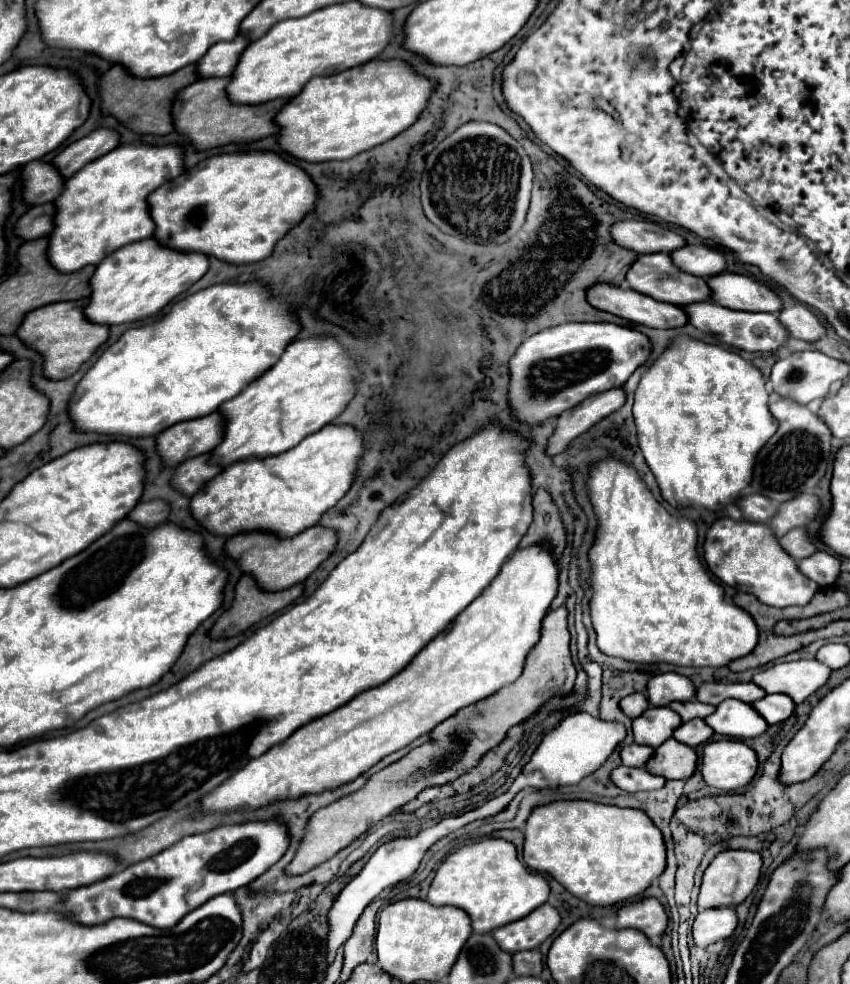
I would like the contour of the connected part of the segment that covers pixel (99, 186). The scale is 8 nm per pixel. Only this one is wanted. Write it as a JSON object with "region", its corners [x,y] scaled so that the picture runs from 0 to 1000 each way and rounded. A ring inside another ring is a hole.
{"region":[[[155,144],[144,146],[127,154],[127,159],[118,159],[118,163],[111,163],[108,167],[101,167],[89,179],[85,179],[78,185],[78,191],[71,201],[66,201],[66,232],[59,238],[59,252],[56,262],[61,270],[71,276],[89,276],[104,268],[115,268],[120,262],[125,262],[136,252],[169,244],[181,240],[181,224],[176,220],[174,209],[174,197],[186,191],[186,179],[188,183],[202,183],[216,175],[216,150],[209,146],[193,146],[181,148],[174,144]]]}

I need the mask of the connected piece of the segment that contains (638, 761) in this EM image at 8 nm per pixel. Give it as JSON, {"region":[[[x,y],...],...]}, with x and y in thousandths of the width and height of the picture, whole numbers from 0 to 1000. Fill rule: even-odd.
{"region":[[[753,756],[734,758],[732,764],[729,764],[732,776],[741,778],[741,780],[755,780],[755,778],[760,778],[760,774],[767,770],[767,766],[769,766],[769,760],[753,758]]]}

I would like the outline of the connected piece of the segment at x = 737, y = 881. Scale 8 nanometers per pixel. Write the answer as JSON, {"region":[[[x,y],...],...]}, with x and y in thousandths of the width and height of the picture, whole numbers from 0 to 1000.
{"region":[[[852,864],[852,866],[847,866],[828,886],[824,911],[821,911],[821,925],[875,917],[878,911],[892,898],[894,884],[896,884],[896,870],[892,866],[882,866],[882,864]]]}

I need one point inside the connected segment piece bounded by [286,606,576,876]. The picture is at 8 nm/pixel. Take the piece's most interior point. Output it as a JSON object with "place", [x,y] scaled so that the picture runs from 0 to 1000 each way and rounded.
{"place":[535,758]}

